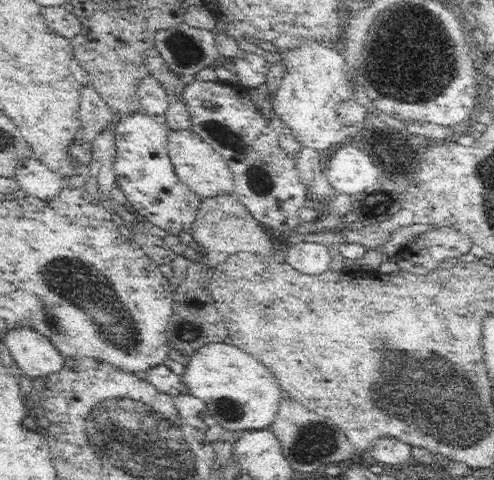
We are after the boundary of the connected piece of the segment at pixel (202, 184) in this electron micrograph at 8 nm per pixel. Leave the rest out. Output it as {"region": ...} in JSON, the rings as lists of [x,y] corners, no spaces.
{"region":[[[190,130],[181,132],[169,131],[169,154],[175,176],[185,185],[191,193],[197,195],[199,200],[211,199],[221,195],[231,195],[234,192],[234,176],[225,160],[209,144],[203,142]]]}

